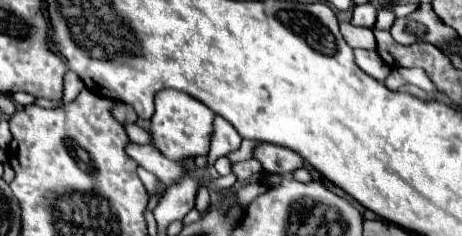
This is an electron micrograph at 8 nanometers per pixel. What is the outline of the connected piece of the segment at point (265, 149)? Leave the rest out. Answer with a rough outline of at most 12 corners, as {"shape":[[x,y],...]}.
{"shape":[[259,144],[255,158],[269,174],[303,168],[303,158],[283,146]]}

